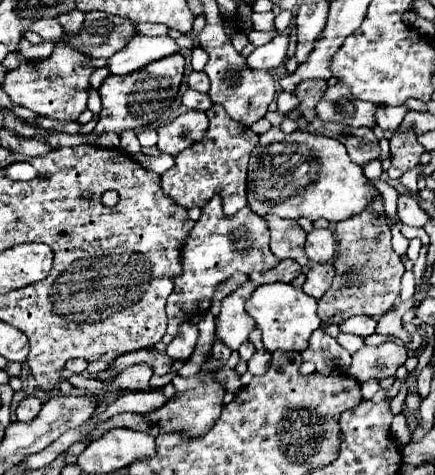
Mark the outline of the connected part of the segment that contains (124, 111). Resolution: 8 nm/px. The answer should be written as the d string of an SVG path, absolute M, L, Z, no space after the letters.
M175 53L171 57L163 57L163 61L153 61L151 65L147 65L147 69L137 69L135 73L123 77L109 75L99 87L103 109L99 113L99 121L93 129L93 135L121 135L123 131L141 131L143 127L157 121L175 101L183 79L183 71L185 59L181 57L181 53Z

